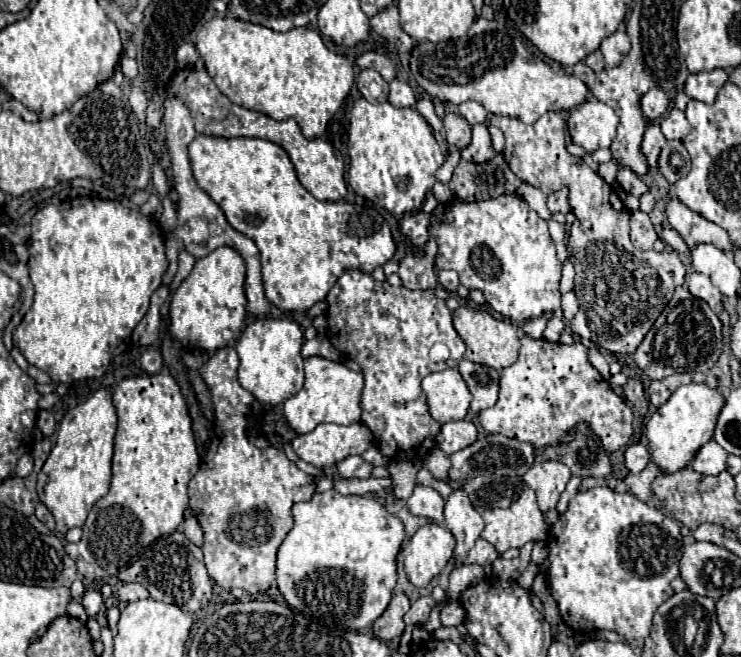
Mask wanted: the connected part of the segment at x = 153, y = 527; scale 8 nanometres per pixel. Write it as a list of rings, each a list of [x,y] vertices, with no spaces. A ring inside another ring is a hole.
[[[157,373],[149,377],[131,377],[121,381],[113,391],[113,407],[117,413],[117,433],[111,489],[89,511],[89,517],[83,525],[83,539],[79,543],[65,545],[65,551],[69,553],[69,557],[73,557],[79,573],[83,573],[83,577],[91,581],[113,579],[119,567],[125,567],[137,555],[137,551],[147,547],[157,537],[169,535],[179,527],[189,501],[189,477],[193,477],[193,473],[199,469],[199,455],[191,431],[187,403],[171,375]]]

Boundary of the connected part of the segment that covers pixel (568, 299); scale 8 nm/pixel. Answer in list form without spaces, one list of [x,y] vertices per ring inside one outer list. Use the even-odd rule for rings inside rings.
[[[573,291],[563,295],[561,309],[563,309],[563,317],[565,317],[565,321],[571,321],[571,319],[573,319],[573,315],[577,313],[577,309],[579,309],[579,307],[577,307],[577,299],[575,299],[575,293],[573,293]]]

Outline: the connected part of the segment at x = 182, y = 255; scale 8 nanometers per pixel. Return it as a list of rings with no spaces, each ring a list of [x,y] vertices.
[[[179,249],[179,269],[177,269],[177,275],[173,277],[173,287],[171,287],[171,291],[175,291],[175,287],[179,287],[181,281],[191,273],[193,263],[195,263],[195,257],[193,257],[191,253],[187,253],[185,249]]]

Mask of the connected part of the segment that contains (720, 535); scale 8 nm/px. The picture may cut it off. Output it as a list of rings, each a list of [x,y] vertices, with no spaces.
[[[703,523],[699,529],[693,531],[697,541],[709,541],[709,543],[717,543],[721,547],[725,547],[725,529],[721,525],[715,523]]]

